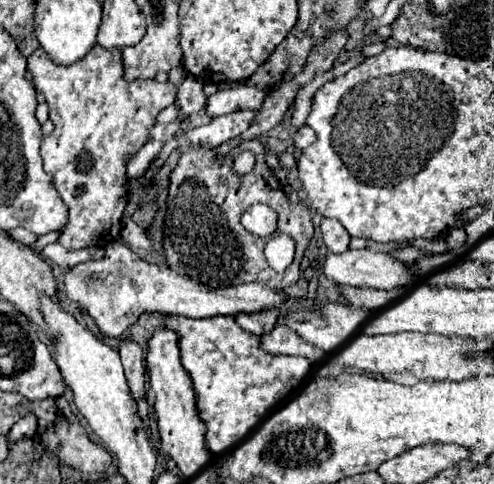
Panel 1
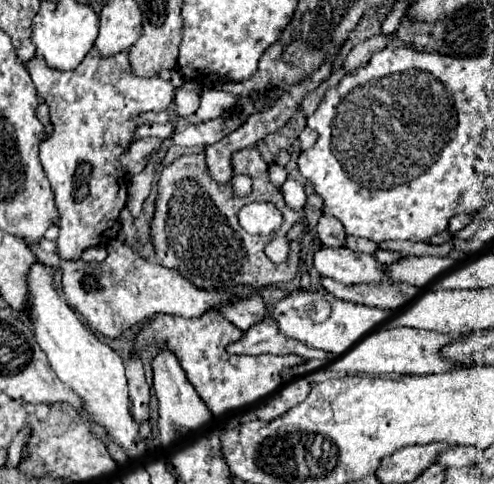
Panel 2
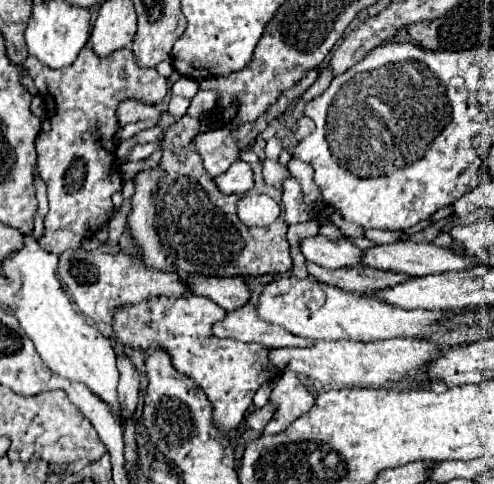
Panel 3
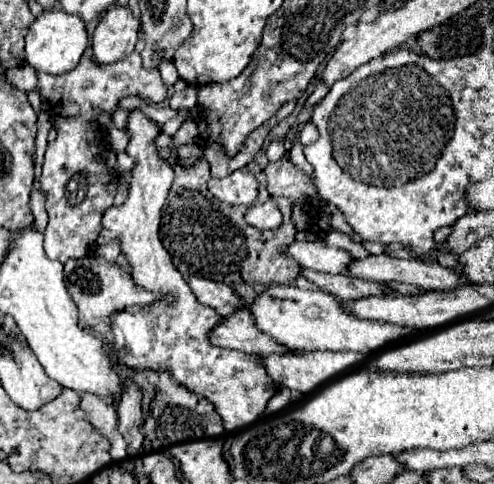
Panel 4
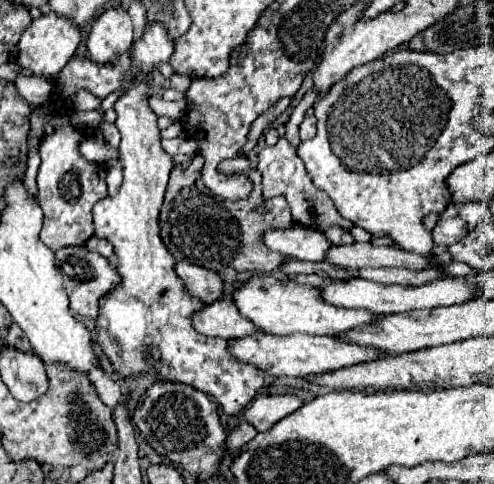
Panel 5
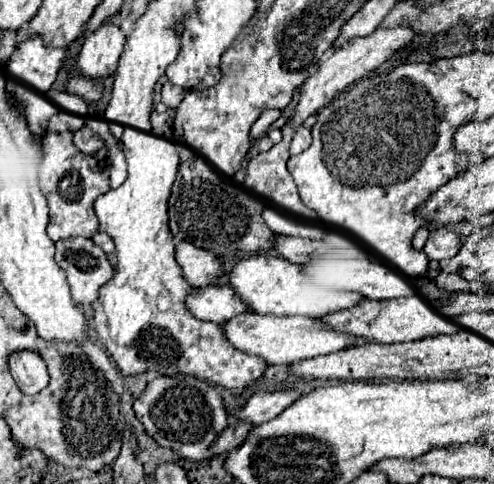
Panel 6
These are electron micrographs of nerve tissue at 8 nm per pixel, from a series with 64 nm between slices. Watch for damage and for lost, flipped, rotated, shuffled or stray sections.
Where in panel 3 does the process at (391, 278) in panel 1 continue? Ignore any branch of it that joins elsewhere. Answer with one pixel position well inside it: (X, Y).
(328, 252)

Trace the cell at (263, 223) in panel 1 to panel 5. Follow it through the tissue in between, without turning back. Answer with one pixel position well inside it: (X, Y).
(283, 174)

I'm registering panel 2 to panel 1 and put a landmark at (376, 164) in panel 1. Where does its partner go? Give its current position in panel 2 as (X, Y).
(377, 167)

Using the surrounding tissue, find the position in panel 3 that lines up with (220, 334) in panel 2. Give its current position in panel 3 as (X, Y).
(212, 320)

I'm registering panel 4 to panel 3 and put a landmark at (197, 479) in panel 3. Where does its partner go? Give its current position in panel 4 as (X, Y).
(192, 468)

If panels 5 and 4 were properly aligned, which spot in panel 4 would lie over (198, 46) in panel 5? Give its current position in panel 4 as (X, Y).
(201, 52)

